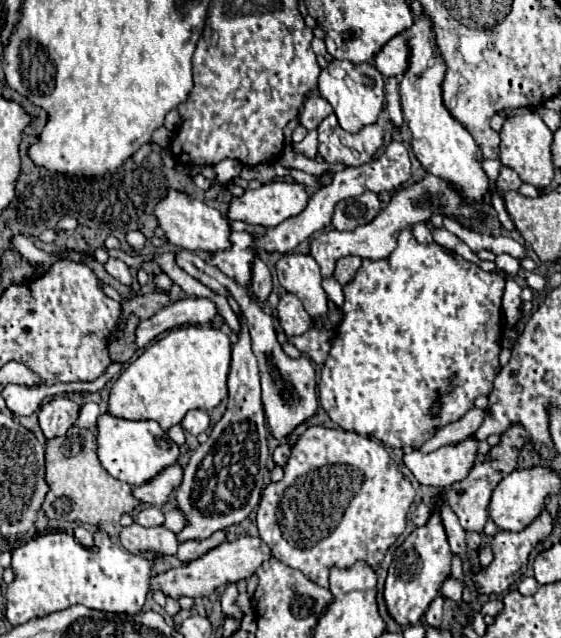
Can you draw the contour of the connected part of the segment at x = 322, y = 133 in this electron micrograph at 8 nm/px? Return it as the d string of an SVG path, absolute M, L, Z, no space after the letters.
M329 114L317 132L319 154L329 164L343 162L347 166L361 166L369 162L383 144L383 126L379 122L361 128L357 134L349 134L339 126L337 118Z

